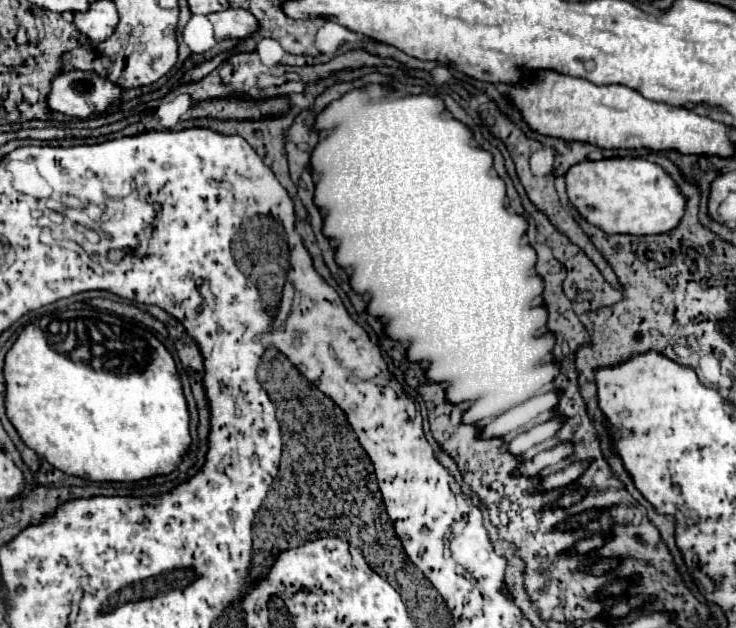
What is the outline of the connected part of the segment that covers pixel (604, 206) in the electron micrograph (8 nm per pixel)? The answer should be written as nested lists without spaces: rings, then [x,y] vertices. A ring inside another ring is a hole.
[[[639,156],[605,158],[599,162],[579,162],[567,172],[569,202],[593,226],[609,234],[651,236],[665,234],[681,224],[687,200],[675,180],[653,162]]]

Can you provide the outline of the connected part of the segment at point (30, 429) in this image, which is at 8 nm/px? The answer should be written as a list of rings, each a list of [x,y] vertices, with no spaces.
[[[83,308],[83,310],[53,312],[53,314],[45,314],[45,316],[37,318],[35,322],[27,324],[21,330],[21,334],[17,336],[17,340],[13,342],[13,346],[9,348],[9,352],[5,354],[3,376],[5,376],[5,412],[7,412],[7,418],[11,420],[11,424],[15,426],[17,434],[21,436],[25,446],[29,446],[31,450],[37,452],[39,458],[47,460],[53,468],[57,468],[65,474],[79,476],[83,480],[93,480],[93,482],[105,482],[105,480],[107,482],[135,482],[135,480],[149,478],[155,474],[171,472],[179,464],[183,452],[191,444],[189,412],[187,412],[187,404],[183,398],[181,380],[179,380],[173,356],[157,340],[157,336],[151,330],[143,328],[141,324],[117,318],[115,314],[111,314],[107,310]]]

